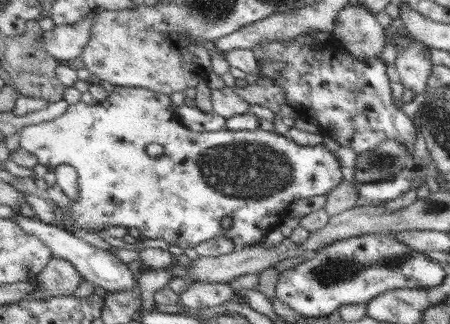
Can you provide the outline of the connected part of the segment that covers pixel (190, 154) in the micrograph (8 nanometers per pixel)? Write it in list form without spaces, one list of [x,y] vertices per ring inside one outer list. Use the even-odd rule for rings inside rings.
[[[115,85],[116,89],[112,91],[112,95],[105,101],[100,101],[98,104],[92,104],[80,101],[78,104],[69,105],[67,111],[60,117],[56,117],[51,121],[44,121],[43,123],[29,125],[19,129],[21,134],[21,148],[34,154],[39,162],[49,168],[55,168],[58,165],[70,164],[78,170],[80,174],[80,189],[79,198],[71,200],[73,204],[72,211],[68,212],[66,209],[60,208],[56,210],[56,218],[58,218],[58,226],[70,232],[100,232],[110,226],[127,226],[130,228],[138,228],[145,236],[150,238],[160,238],[165,240],[170,245],[177,245],[182,249],[196,248],[202,242],[212,240],[220,237],[220,235],[228,235],[234,239],[240,248],[252,246],[252,244],[260,243],[264,240],[272,230],[280,226],[280,222],[290,216],[291,205],[298,200],[304,198],[313,198],[314,196],[330,195],[342,182],[344,182],[344,168],[342,162],[338,160],[336,151],[330,150],[326,145],[318,146],[302,146],[298,142],[294,142],[286,134],[282,135],[276,132],[267,130],[239,130],[222,128],[218,131],[204,131],[196,132],[186,127],[180,121],[180,106],[172,100],[172,96],[162,92],[156,92],[154,89],[144,87],[127,87]],[[150,144],[161,144],[165,149],[161,157],[150,156],[146,152],[146,148]],[[225,218],[234,218],[234,225],[232,227],[224,228],[223,222]]]

